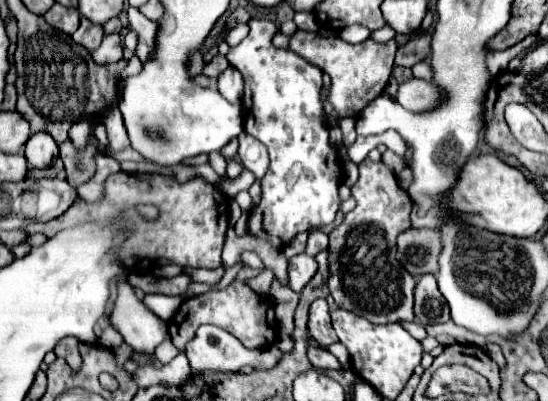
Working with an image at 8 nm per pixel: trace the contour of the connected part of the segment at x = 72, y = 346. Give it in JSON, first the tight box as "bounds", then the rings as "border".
{"bounds":[54,336,82,372],"border":[[[70,336],[70,338],[60,340],[60,344],[56,344],[56,348],[54,348],[54,354],[60,356],[60,358],[64,358],[74,372],[80,370],[82,358],[80,358],[80,352],[78,352],[78,340],[76,338]]]}

